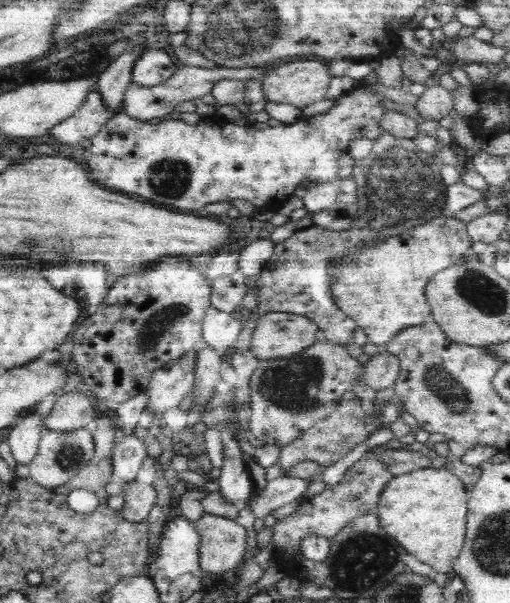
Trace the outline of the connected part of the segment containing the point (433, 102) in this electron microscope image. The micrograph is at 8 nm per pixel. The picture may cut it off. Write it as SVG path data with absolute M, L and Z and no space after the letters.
M433 84L419 97L414 108L424 121L439 121L454 109L454 98L449 88Z

